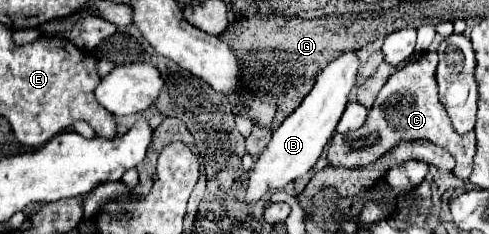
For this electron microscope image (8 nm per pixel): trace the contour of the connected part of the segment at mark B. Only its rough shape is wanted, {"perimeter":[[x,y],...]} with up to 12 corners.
{"perimeter":[[358,53],[316,77],[248,177],[254,205],[316,165],[348,103]]}

